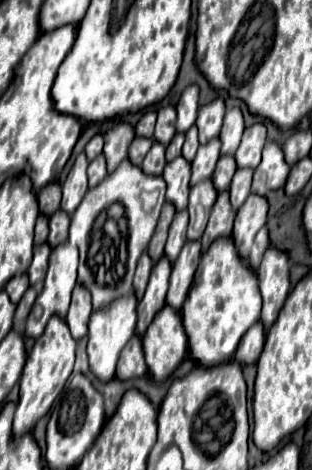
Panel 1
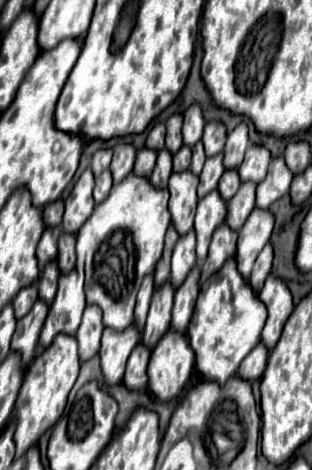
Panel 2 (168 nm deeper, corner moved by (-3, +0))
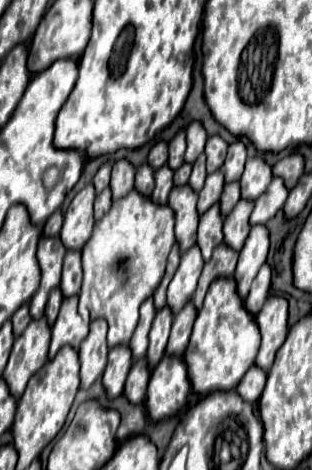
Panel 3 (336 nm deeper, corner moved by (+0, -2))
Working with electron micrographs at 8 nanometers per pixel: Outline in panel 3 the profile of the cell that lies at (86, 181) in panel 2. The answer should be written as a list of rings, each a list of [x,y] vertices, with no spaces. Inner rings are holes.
[[[85,186],[69,204],[61,230],[61,240],[69,250],[81,250],[93,232],[93,200],[95,188]]]

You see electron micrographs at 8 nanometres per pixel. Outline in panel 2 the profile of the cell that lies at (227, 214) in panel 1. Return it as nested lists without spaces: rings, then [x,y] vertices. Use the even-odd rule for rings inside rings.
[[[222,222],[214,230],[210,250],[208,250],[208,258],[206,258],[206,264],[202,266],[202,282],[206,278],[210,278],[218,268],[222,268],[226,258],[236,254],[236,238],[238,238],[238,232],[232,230],[226,222]]]

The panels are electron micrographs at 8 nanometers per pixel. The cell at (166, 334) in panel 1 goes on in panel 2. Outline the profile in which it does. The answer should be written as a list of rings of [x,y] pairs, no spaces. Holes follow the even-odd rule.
[[[170,328],[170,332],[158,342],[158,348],[152,350],[148,388],[158,400],[168,402],[182,392],[192,368],[194,350],[190,348],[186,334]]]

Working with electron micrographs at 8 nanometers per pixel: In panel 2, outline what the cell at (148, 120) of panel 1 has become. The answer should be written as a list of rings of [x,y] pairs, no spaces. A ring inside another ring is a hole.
[[[162,122],[154,124],[152,130],[148,132],[148,138],[146,138],[146,146],[152,148],[152,150],[162,150],[164,148],[164,134],[166,134],[166,128]]]

